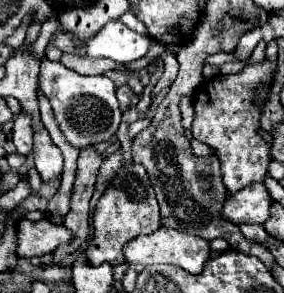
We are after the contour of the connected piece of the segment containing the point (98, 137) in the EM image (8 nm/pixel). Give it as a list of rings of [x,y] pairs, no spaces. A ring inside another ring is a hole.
[[[42,59],[40,63],[40,75],[38,75],[38,85],[44,93],[44,97],[50,101],[56,123],[60,131],[64,133],[66,141],[76,147],[84,149],[90,147],[92,143],[102,143],[110,141],[120,125],[120,107],[118,99],[114,95],[114,83],[104,77],[104,75],[78,75],[76,71],[64,67],[62,63],[54,63],[50,59]]]

